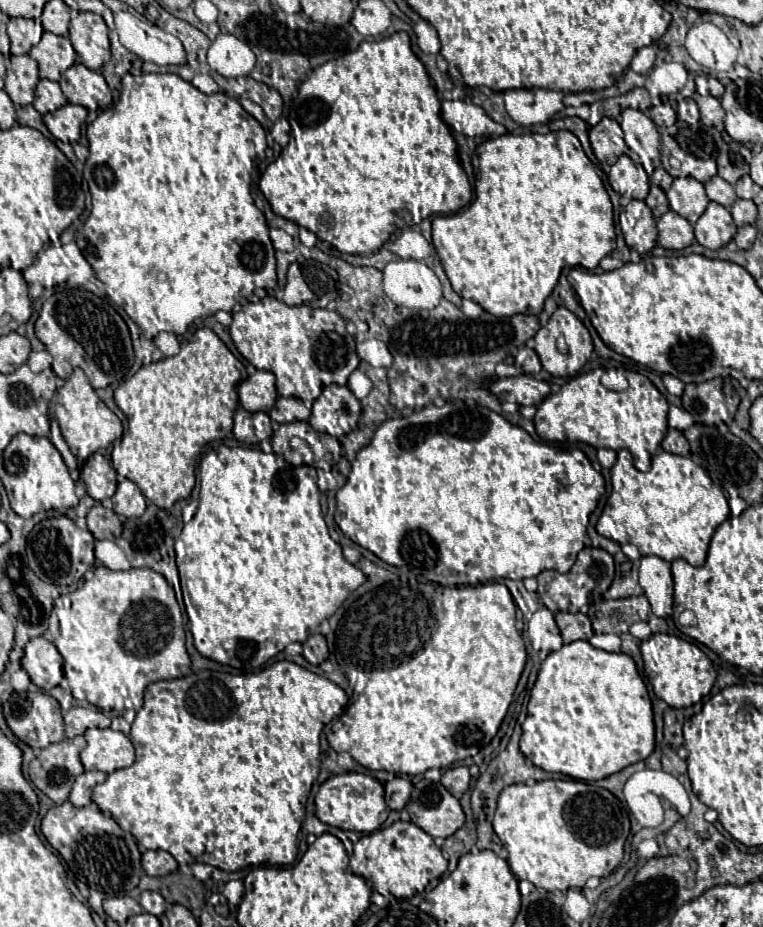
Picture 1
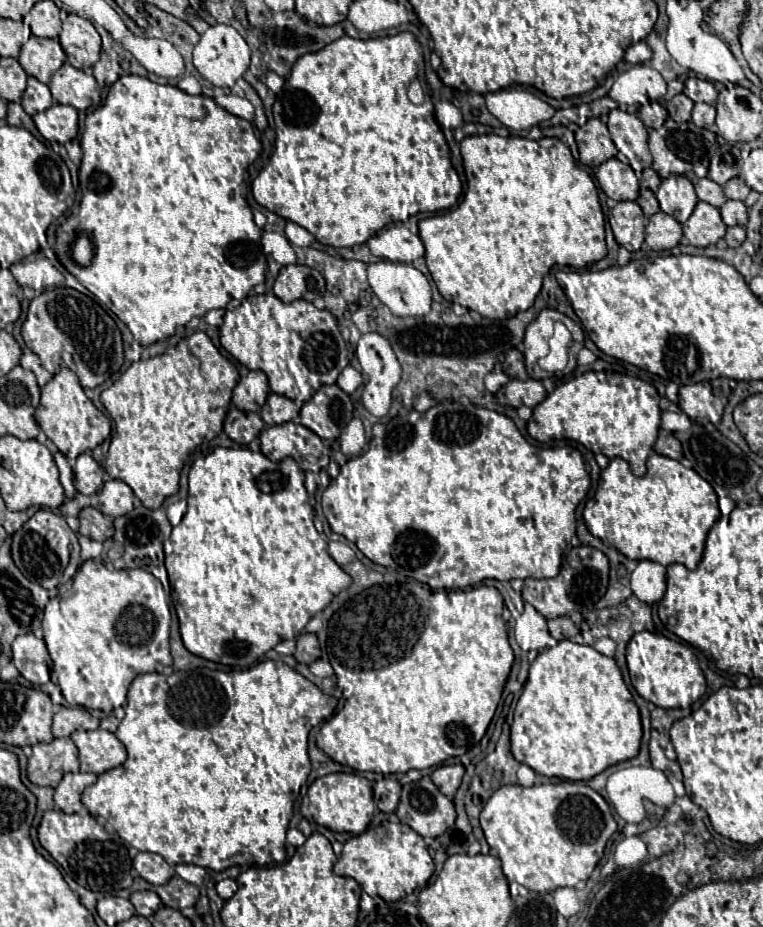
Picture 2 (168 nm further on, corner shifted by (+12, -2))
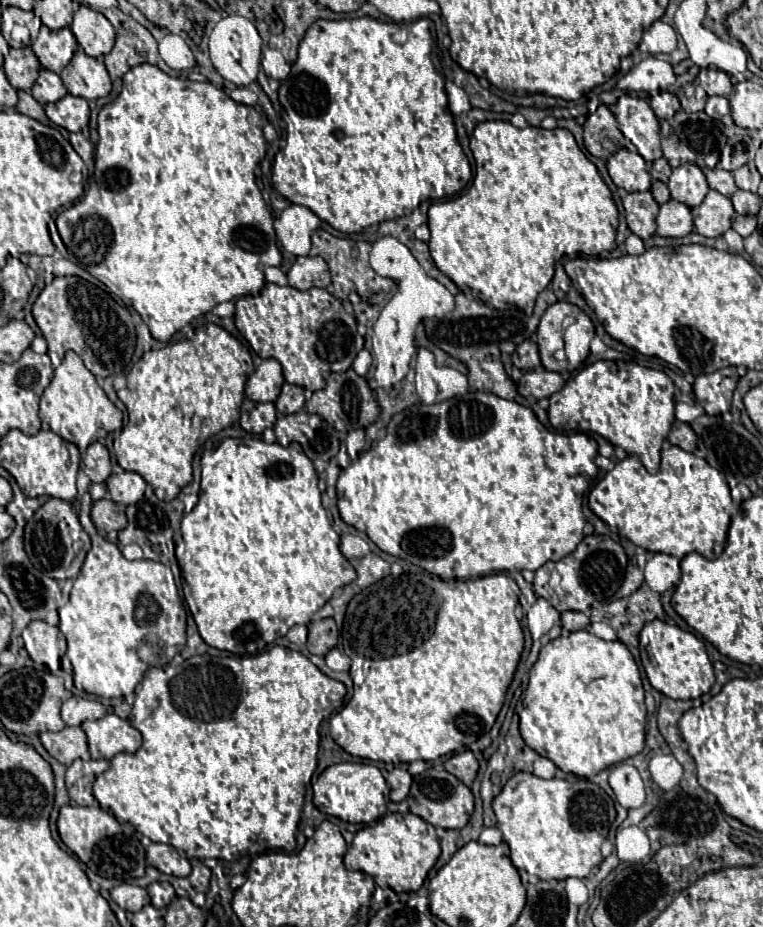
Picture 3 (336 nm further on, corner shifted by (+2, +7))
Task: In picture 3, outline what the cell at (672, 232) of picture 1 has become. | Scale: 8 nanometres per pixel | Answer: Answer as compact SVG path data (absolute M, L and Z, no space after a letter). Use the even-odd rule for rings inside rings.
M667 201L657 215L657 235L661 237L685 237L693 231L691 209L679 201Z

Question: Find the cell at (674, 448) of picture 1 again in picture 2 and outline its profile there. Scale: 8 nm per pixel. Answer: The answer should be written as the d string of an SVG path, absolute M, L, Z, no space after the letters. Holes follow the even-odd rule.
M661 430L661 432L659 432L659 438L657 438L657 442L655 442L655 452L679 460L679 458L681 458L681 444L679 444L679 440L675 438L675 434Z

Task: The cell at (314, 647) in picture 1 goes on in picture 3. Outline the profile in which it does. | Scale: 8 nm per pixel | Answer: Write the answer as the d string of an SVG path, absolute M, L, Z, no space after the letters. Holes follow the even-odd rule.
M331 617L313 621L309 625L309 639L307 639L309 653L323 657L329 649L333 649L337 645L337 637L339 637L339 631Z

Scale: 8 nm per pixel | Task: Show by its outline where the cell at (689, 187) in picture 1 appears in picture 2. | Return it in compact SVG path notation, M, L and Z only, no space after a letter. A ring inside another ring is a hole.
M669 176L661 180L661 186L655 196L659 200L661 210L665 214L671 214L679 224L687 222L697 204L695 188L685 176Z

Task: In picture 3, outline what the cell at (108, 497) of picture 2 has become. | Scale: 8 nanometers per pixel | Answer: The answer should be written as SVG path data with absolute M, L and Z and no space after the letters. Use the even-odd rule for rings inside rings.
M123 471L119 475L111 475L107 479L107 487L109 487L109 495L115 503L133 505L133 503L143 499L147 483L139 473Z

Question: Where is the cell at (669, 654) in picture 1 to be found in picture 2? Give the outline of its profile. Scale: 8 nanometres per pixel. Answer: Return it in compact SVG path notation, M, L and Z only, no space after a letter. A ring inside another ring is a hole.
M639 632L627 646L627 666L631 684L649 702L659 708L691 708L705 694L705 676L691 648L653 632Z

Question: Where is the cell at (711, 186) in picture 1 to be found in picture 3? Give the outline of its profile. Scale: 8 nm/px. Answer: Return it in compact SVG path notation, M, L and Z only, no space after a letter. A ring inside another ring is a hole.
M715 167L715 169L707 169L705 175L707 175L709 187L715 189L715 191L719 191L721 195L731 197L737 191L737 185L733 181L733 173L729 173L729 171L721 169L721 167Z

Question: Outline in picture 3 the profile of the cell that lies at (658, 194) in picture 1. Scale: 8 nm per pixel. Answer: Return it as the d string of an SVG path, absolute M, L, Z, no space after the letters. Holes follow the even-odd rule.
M653 181L651 193L653 193L653 197L655 197L657 203L667 203L671 199L669 197L669 189L667 189L667 185L663 181Z

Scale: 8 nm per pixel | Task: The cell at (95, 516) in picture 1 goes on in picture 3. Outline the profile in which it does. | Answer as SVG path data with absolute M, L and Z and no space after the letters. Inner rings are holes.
M99 499L91 507L91 519L97 529L101 531L121 531L127 527L127 517L121 505L111 499Z

